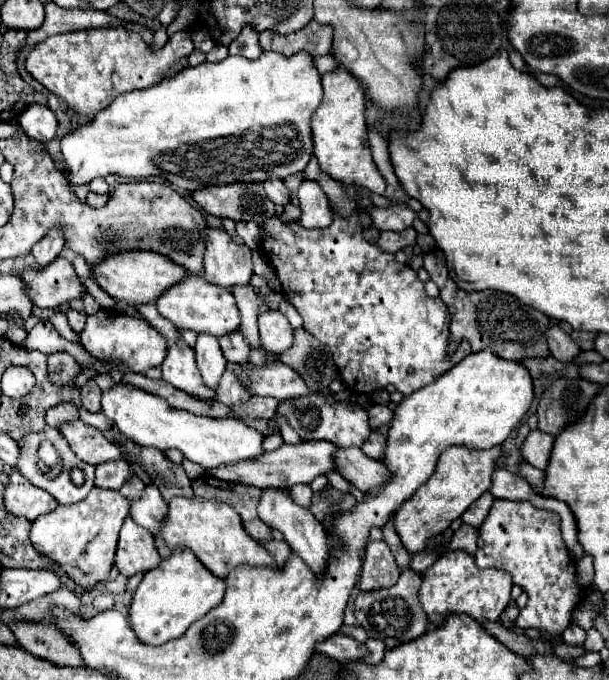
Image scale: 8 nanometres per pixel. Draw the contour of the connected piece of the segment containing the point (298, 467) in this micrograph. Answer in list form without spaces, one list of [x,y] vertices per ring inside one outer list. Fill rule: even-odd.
[[[301,441],[295,445],[283,443],[279,449],[263,453],[257,461],[243,461],[241,465],[229,465],[229,469],[211,469],[207,475],[217,477],[221,481],[245,483],[255,487],[293,487],[297,483],[311,483],[321,473],[337,471],[335,451],[339,447],[329,441]]]

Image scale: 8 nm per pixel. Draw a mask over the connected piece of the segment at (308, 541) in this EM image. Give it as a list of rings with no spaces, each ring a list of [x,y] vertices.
[[[265,489],[257,511],[259,511],[261,521],[265,521],[271,529],[279,529],[283,533],[283,537],[289,543],[289,547],[293,549],[293,553],[297,553],[309,565],[309,569],[313,569],[315,575],[325,573],[325,569],[329,565],[327,533],[321,527],[321,523],[313,517],[311,511],[301,509],[299,505],[295,505],[289,497],[289,491],[279,491],[279,489]]]

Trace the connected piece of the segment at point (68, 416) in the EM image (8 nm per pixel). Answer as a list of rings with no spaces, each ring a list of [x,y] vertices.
[[[61,403],[61,405],[55,405],[53,409],[49,409],[45,421],[49,427],[55,427],[59,429],[63,423],[69,423],[69,421],[75,421],[79,419],[79,411],[73,403]]]

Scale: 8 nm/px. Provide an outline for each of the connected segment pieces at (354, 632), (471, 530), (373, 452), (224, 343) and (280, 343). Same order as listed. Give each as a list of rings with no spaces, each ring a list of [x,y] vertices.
[[[342,625],[339,633],[349,635],[361,643],[365,643],[369,638],[367,632],[361,627]]]
[[[463,523],[451,537],[451,549],[461,549],[461,551],[467,551],[469,555],[475,555],[477,551],[477,541],[479,541],[479,531],[467,523]]]
[[[371,431],[369,441],[361,449],[371,459],[383,459],[383,455],[385,455],[385,441],[387,441],[385,435],[381,435],[379,431]]]
[[[239,331],[221,337],[221,339],[219,339],[219,345],[221,345],[223,355],[225,355],[227,361],[231,361],[231,363],[239,363],[239,365],[243,365],[243,363],[249,361],[249,353],[251,353],[251,349],[249,349],[249,345],[245,343],[245,339],[241,337]]]
[[[265,311],[259,315],[261,345],[271,353],[287,351],[295,341],[295,331],[281,311]]]

